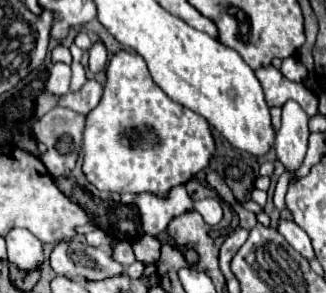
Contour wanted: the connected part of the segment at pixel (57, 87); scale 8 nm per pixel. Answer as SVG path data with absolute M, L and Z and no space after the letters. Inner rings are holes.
M54 63L50 69L50 75L46 79L46 87L48 93L60 97L64 93L70 91L70 65L66 63Z

